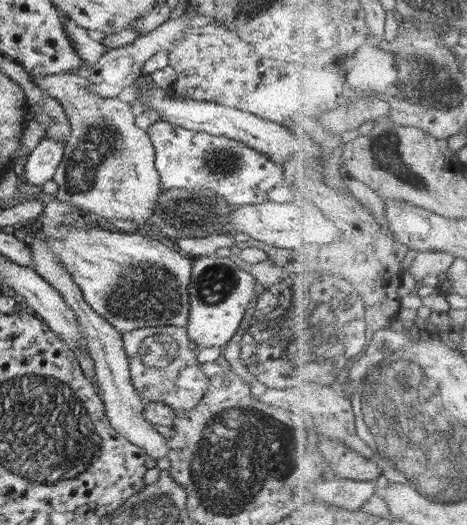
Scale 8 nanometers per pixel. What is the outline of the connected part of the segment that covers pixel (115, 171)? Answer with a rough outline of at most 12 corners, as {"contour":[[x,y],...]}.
{"contour":[[30,79],[70,136],[52,198],[145,231],[162,189],[132,106]]}

